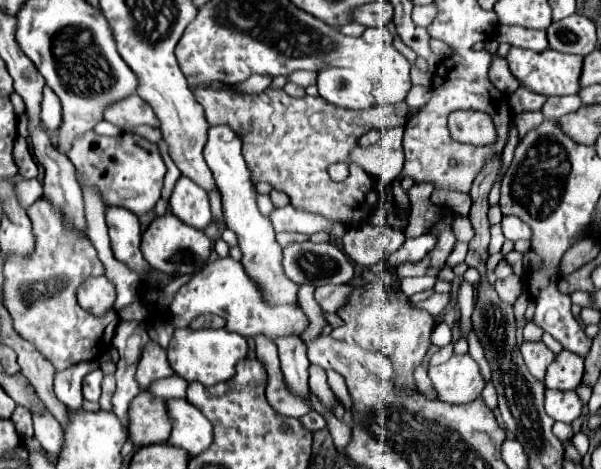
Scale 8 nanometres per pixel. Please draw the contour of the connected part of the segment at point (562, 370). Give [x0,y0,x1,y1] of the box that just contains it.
[546,350,584,390]

